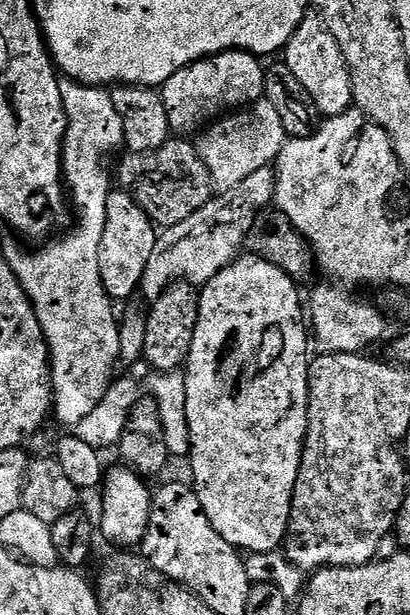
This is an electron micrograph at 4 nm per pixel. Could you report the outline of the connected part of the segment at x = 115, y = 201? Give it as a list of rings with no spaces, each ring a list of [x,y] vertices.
[[[122,189],[112,190],[106,199],[105,228],[98,250],[98,268],[101,269],[102,285],[113,301],[127,299],[140,290],[144,271],[148,267],[157,239],[155,225],[135,199]]]

